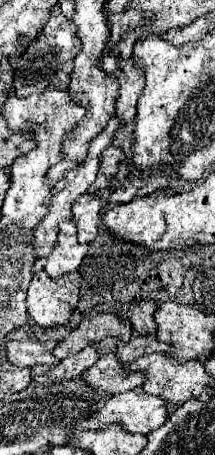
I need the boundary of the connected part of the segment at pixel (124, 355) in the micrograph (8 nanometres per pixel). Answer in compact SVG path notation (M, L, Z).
M136 336L132 338L130 342L120 342L120 340L104 340L102 344L98 344L98 348L102 352L114 352L118 356L120 362L124 364L130 364L134 362L136 358L140 358L142 354L146 354L146 348L148 350L158 350L158 352L164 352L166 350L172 350L170 348L172 344L166 344L166 342L160 342L156 336Z

